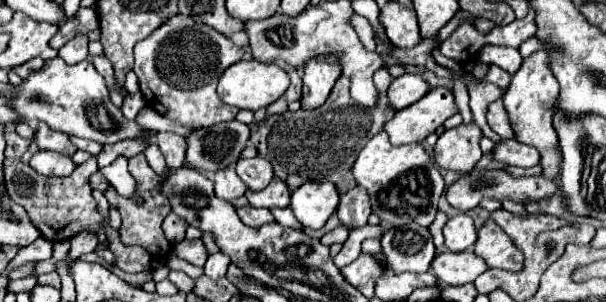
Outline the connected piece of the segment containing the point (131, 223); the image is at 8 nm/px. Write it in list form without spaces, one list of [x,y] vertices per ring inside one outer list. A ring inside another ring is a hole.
[[[143,153],[129,159],[129,173],[137,181],[137,189],[139,189],[139,195],[143,197],[143,205],[135,205],[135,201],[123,201],[123,197],[119,197],[113,189],[107,189],[107,193],[105,193],[107,201],[111,205],[115,205],[119,209],[119,213],[121,213],[121,219],[123,219],[123,223],[121,223],[121,241],[125,245],[143,245],[155,257],[167,257],[167,253],[171,251],[171,243],[165,239],[161,223],[171,213],[171,203],[161,193],[161,183],[163,183],[161,175],[157,175],[149,167]]]

